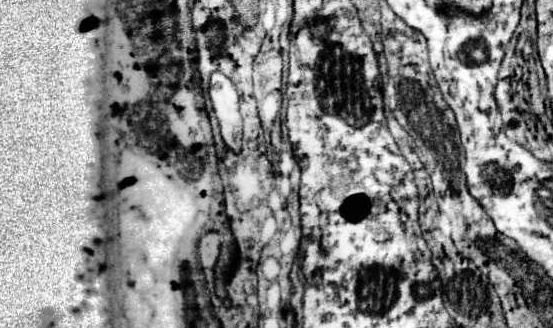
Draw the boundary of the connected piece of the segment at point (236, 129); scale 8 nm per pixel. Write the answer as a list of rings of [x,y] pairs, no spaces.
[[[212,73],[210,79],[210,99],[214,105],[214,115],[218,117],[220,131],[224,143],[234,151],[240,153],[242,149],[242,117],[238,111],[238,93],[236,87],[226,75]]]

